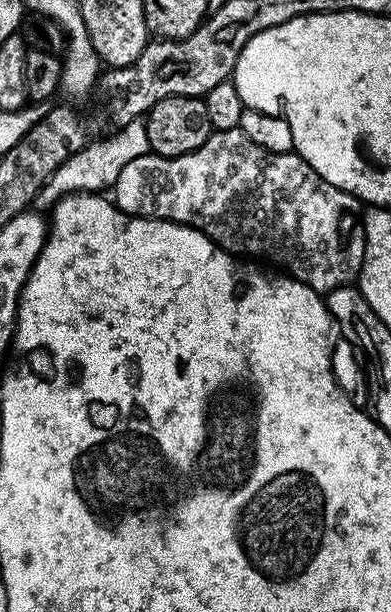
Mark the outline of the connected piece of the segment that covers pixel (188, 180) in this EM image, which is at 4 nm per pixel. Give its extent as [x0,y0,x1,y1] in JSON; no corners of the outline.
[112,129,366,296]

